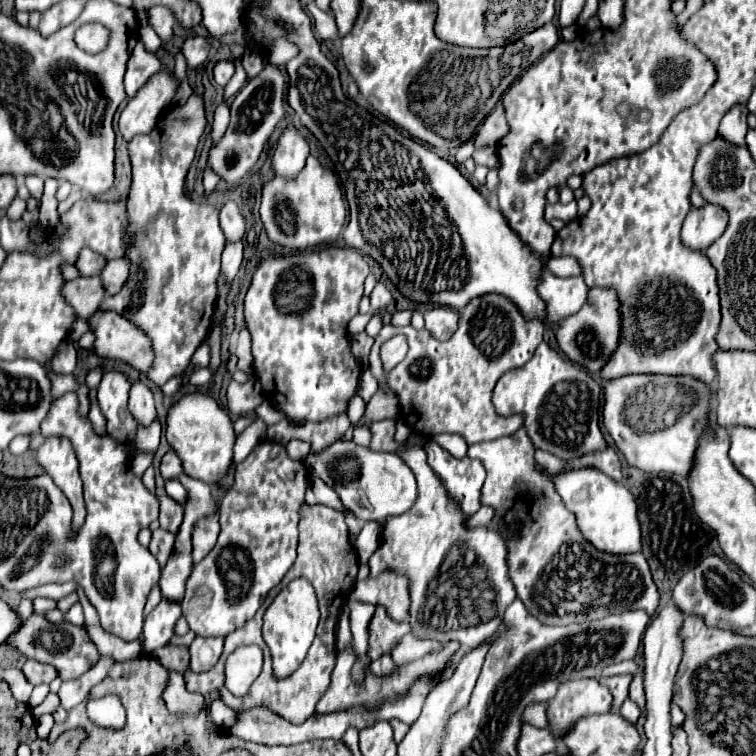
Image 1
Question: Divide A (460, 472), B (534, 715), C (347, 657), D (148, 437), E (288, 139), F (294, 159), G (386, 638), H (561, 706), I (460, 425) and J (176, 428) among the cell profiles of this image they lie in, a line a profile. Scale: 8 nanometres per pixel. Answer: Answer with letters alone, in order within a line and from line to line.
A
B
C
D
E F
G
H
I
J

